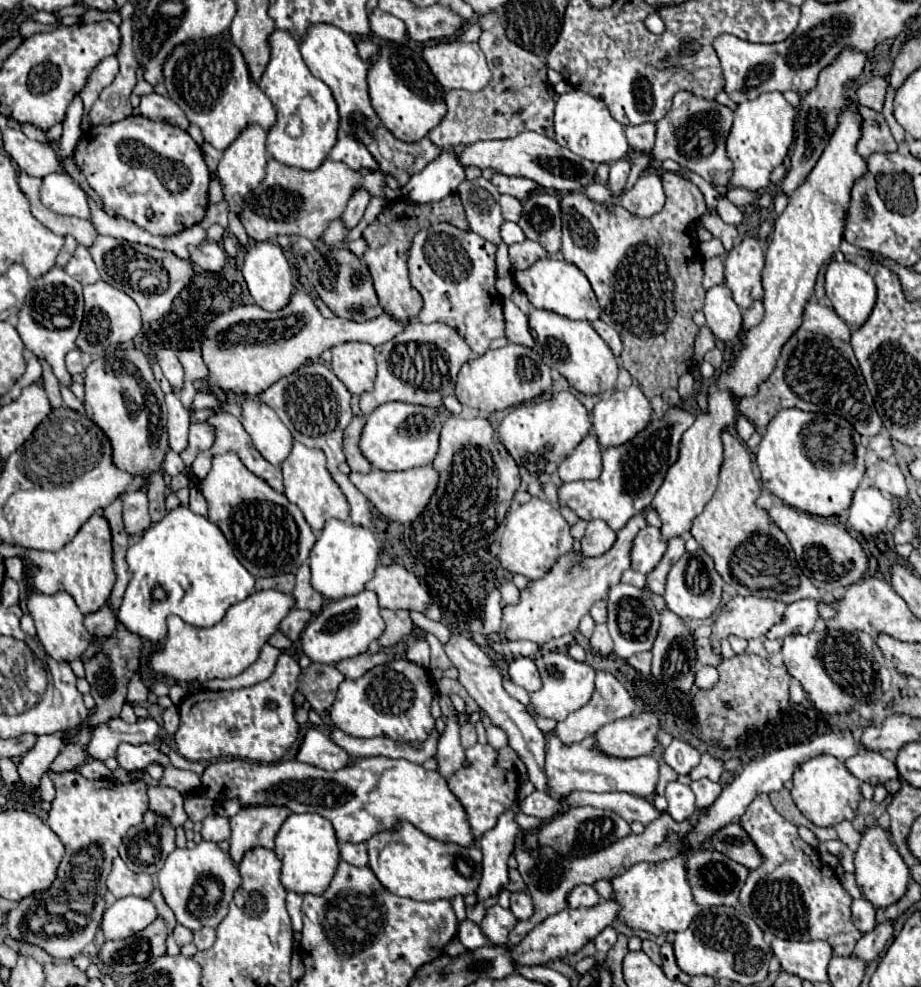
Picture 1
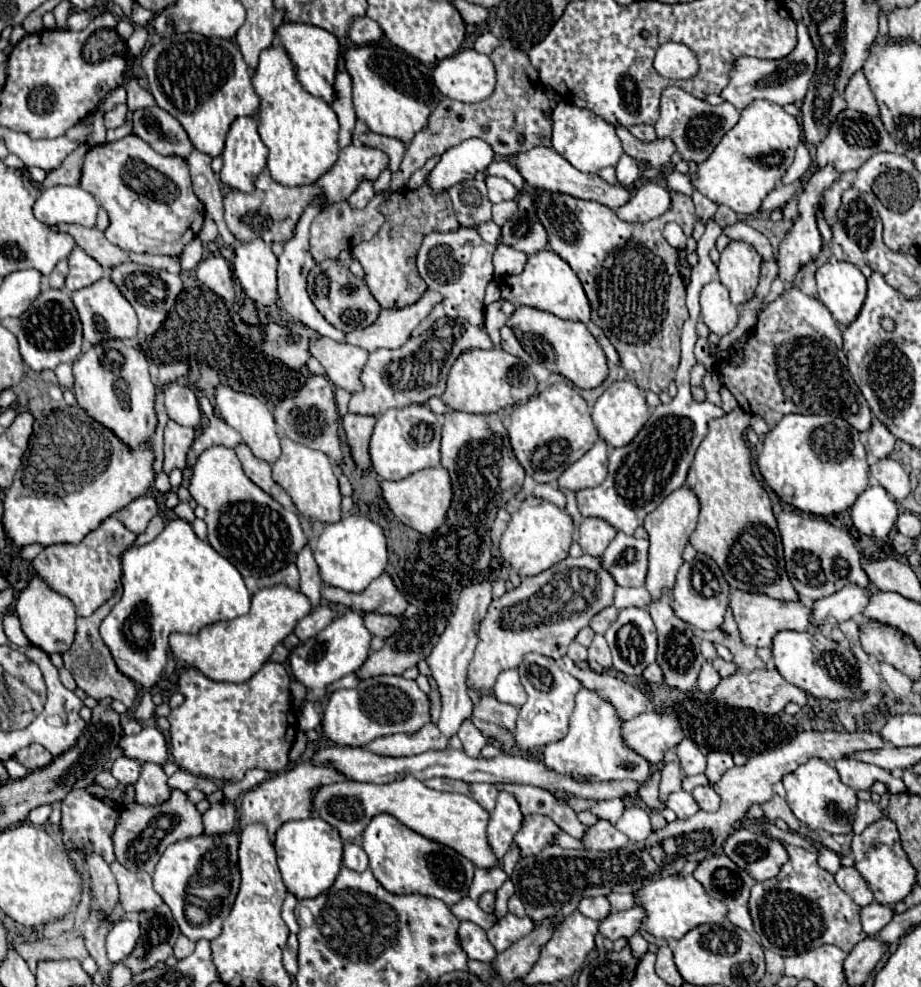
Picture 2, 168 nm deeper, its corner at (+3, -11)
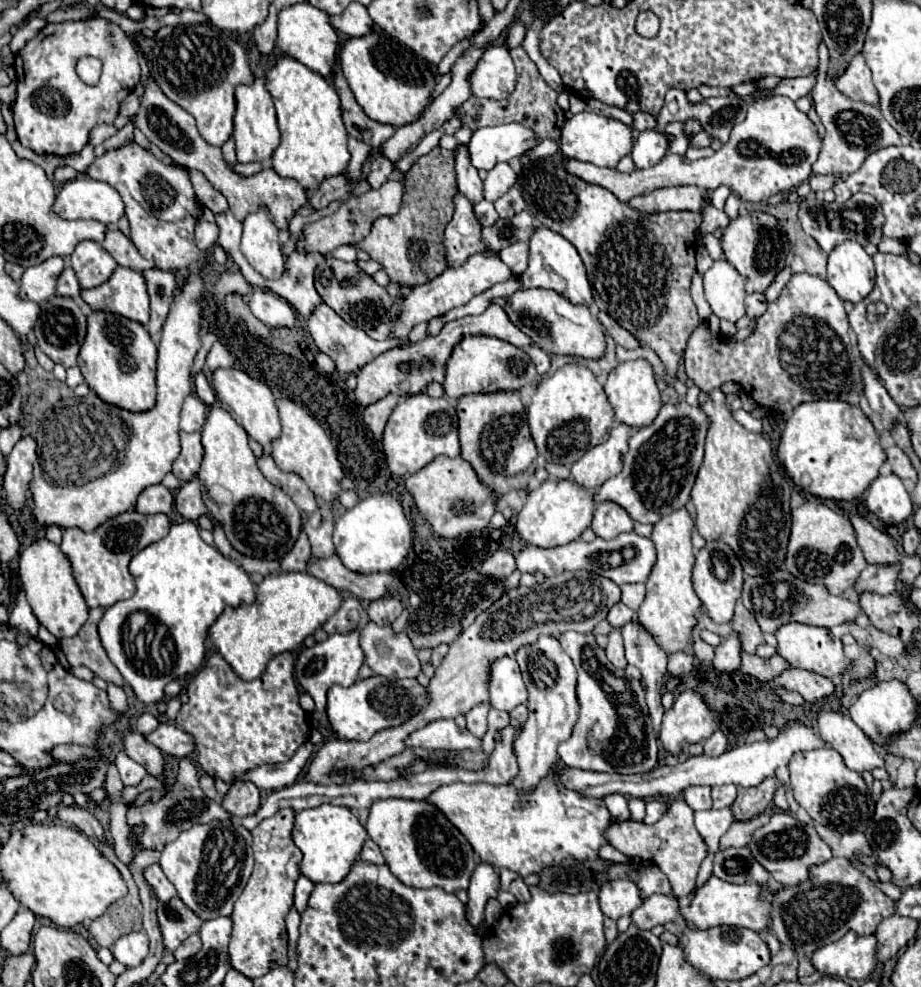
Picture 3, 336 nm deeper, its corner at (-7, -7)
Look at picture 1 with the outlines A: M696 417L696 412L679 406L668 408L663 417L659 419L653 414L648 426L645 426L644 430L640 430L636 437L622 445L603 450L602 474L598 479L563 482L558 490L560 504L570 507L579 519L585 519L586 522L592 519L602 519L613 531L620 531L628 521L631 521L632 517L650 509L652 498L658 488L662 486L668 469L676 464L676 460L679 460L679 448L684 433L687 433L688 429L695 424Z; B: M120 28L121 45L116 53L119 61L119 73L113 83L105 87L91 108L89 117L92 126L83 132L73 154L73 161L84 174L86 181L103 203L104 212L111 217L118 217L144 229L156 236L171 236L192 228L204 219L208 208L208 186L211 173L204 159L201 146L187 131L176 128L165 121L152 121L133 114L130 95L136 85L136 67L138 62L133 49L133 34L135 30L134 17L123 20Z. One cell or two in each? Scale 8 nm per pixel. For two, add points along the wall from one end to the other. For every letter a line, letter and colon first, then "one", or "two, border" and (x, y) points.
A: one
B: two, border (133, 114), (110, 124), (92, 126)

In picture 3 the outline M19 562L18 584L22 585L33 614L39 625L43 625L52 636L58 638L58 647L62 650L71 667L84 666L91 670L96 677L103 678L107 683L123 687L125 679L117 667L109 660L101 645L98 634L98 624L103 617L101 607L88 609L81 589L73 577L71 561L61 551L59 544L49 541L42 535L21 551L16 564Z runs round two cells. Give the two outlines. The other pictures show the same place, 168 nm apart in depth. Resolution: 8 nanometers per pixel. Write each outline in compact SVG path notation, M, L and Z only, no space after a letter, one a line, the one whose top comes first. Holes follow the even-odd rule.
M39 535L30 546L21 551L16 564L18 562L19 578L21 578L18 584L24 588L26 600L39 625L43 625L58 640L75 636L87 621L88 607L73 577L71 561L61 551L59 544Z
M101 607L88 609L87 621L79 632L73 637L58 640L58 647L71 667L84 666L105 682L123 687L126 685L125 679L107 657L99 638L98 624L103 613L104 609Z

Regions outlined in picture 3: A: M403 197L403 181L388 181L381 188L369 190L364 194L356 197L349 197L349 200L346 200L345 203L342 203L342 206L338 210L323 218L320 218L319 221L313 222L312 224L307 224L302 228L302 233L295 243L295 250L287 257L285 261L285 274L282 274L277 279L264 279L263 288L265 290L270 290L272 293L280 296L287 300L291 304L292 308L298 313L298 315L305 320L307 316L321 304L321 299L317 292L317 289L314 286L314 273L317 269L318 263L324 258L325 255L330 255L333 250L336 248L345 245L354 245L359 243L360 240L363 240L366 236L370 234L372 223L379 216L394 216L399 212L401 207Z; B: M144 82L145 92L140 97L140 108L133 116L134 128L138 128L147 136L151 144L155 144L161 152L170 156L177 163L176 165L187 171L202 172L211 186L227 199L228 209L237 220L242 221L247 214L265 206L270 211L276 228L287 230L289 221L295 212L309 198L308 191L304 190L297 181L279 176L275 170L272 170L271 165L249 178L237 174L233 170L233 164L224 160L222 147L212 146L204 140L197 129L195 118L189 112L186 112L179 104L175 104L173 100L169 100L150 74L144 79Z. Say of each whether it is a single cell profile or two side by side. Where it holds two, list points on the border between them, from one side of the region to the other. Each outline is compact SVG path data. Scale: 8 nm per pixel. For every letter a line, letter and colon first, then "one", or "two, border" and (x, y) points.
A: two, border (295, 249), (319, 253), (323, 257)
B: one

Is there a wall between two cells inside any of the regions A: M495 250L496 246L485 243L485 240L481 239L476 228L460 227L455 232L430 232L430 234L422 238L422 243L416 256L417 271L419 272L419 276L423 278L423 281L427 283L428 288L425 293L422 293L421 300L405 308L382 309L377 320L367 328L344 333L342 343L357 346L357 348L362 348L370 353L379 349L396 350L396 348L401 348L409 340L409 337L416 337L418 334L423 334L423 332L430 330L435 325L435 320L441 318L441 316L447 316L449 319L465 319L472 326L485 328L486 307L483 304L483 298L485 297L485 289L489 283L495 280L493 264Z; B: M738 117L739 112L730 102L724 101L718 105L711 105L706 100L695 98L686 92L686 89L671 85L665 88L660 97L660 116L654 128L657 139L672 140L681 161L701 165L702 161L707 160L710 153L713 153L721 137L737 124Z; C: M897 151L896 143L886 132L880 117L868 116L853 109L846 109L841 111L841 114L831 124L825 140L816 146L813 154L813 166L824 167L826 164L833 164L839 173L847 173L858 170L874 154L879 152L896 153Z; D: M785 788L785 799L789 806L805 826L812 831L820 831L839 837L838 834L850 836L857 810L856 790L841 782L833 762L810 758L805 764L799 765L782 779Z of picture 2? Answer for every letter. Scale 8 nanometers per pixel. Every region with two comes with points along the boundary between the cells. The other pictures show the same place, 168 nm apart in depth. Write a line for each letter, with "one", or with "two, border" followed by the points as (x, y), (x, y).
A: two, border (428, 289), (436, 291), (441, 300), (418, 324), (413, 335)
B: one
C: one
D: one

